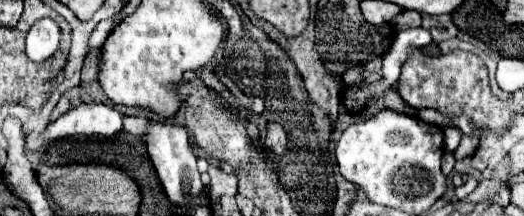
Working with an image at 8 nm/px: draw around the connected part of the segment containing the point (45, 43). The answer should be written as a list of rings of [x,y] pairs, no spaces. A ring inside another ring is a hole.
[[[50,17],[38,19],[30,31],[26,33],[26,55],[32,61],[46,61],[56,49],[60,41],[60,27]]]

